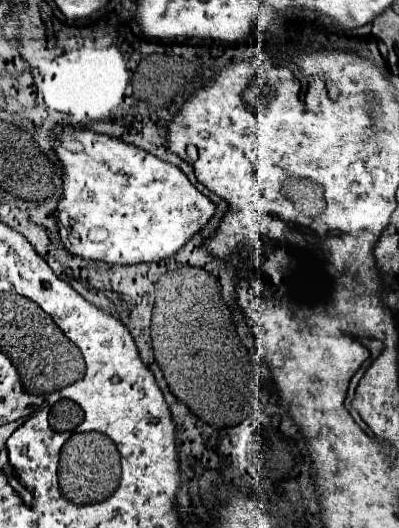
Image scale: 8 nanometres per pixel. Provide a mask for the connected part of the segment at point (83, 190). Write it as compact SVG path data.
M53 127L53 153L61 161L63 195L55 211L63 247L81 259L111 265L133 265L157 261L181 249L215 213L215 205L195 189L187 175L143 149L123 143L117 137L101 135L85 127Z

